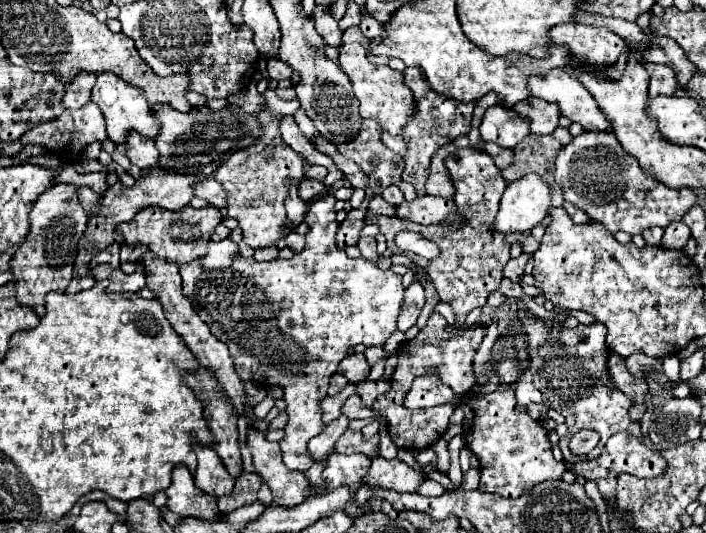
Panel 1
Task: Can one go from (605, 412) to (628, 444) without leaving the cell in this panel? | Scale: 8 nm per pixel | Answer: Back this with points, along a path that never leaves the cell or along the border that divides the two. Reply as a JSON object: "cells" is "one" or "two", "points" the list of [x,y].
{"cells":"two","points":[[591,460],[595,460],[595,458],[601,455],[609,438],[613,434],[617,434],[617,432],[627,431],[639,437],[640,440],[645,441]]}

